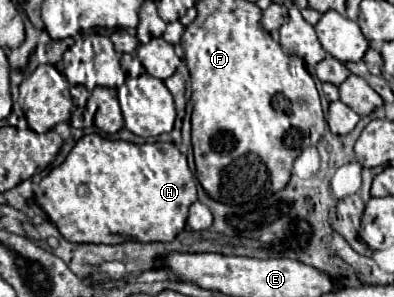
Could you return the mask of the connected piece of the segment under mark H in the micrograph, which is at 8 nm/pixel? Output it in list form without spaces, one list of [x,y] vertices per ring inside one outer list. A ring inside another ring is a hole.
[[[97,134],[79,138],[65,162],[41,180],[35,194],[61,236],[77,244],[99,244],[105,234],[131,236],[139,242],[171,242],[185,228],[187,210],[197,199],[195,174],[175,144],[133,144],[97,138]],[[79,184],[85,184],[89,194],[79,196]]]

